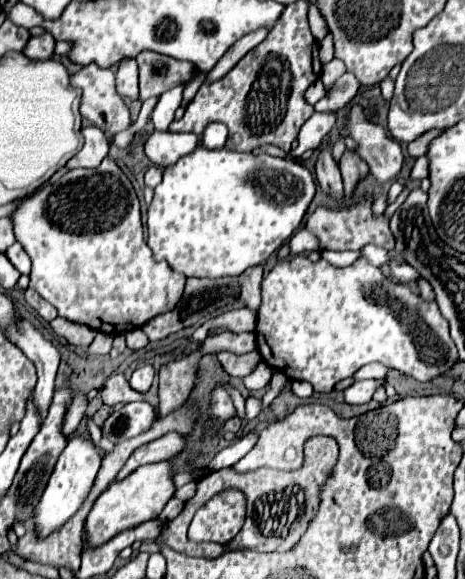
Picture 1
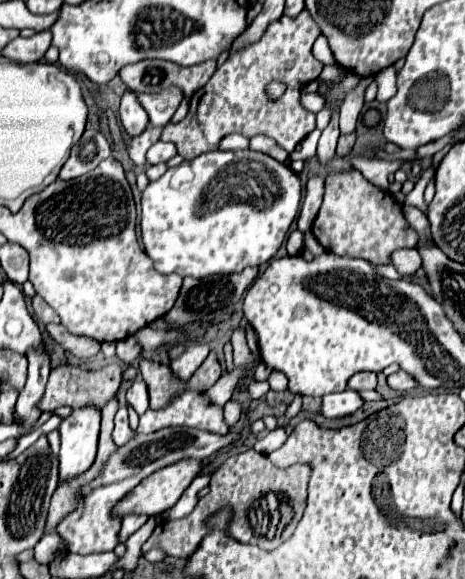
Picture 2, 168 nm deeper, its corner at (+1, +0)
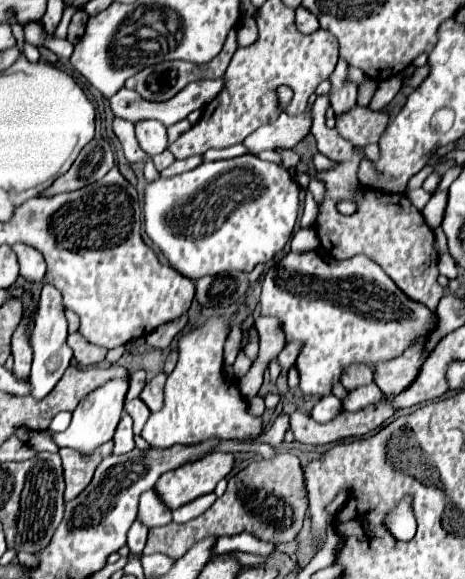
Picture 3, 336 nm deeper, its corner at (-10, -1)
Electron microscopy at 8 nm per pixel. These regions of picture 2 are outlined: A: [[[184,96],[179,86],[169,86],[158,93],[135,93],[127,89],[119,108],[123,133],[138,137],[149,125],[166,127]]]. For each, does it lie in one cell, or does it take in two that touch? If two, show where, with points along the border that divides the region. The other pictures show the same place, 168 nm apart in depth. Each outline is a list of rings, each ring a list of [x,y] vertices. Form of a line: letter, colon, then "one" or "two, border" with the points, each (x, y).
A: two, border (135, 93), (135, 98), (147, 113), (149, 124)

